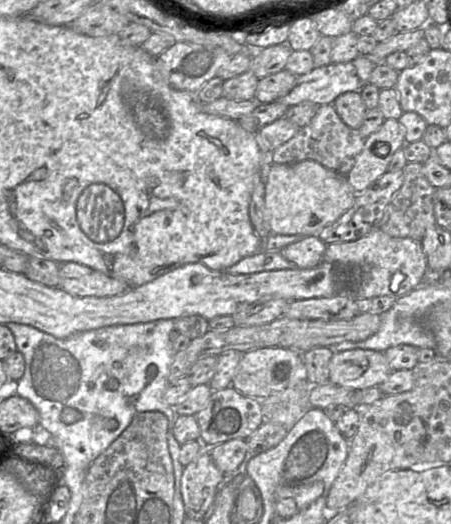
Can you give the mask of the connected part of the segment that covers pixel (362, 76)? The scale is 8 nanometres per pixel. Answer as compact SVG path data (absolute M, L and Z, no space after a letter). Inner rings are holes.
M359 55L348 62L316 66L311 71L297 76L295 86L276 102L281 102L287 107L301 102L313 102L317 105L333 104L339 95L348 91L360 91L363 86L369 83L369 77L377 63L365 55Z

